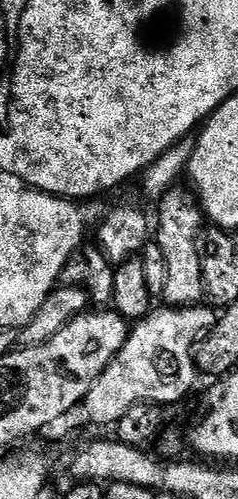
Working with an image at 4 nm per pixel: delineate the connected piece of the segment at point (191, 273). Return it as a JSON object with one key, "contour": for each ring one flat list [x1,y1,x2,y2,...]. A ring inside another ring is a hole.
{"contour":[[173,187,158,202,160,214,154,217,154,240,166,255,166,287,163,300,172,307,199,305,205,300,204,276,200,262,199,240,206,229,204,210,187,188]]}

